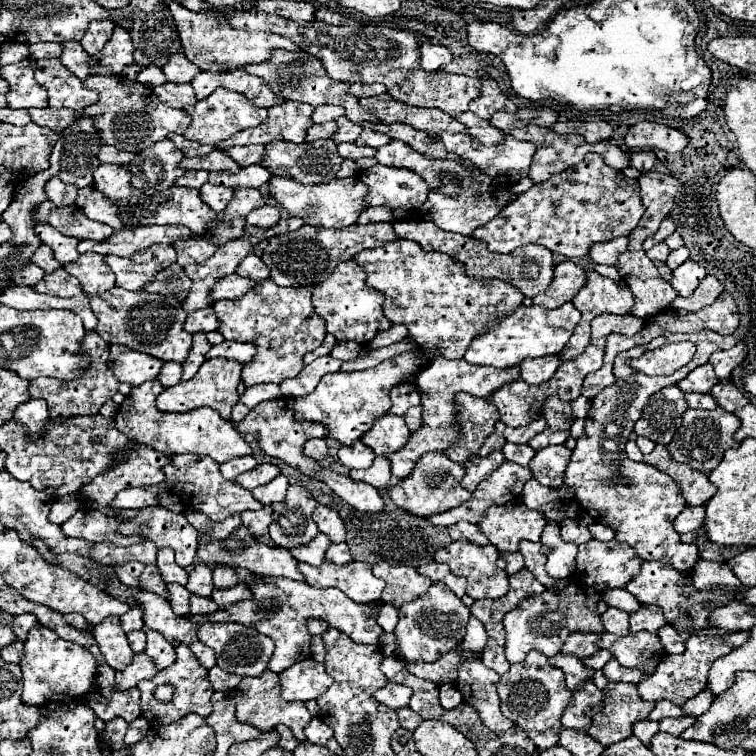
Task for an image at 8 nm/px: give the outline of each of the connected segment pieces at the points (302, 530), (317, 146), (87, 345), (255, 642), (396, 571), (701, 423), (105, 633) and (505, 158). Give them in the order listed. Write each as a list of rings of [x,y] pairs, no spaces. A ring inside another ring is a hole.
[[[290,485],[286,499],[272,505],[274,513],[270,523],[270,539],[284,549],[308,545],[308,541],[318,535],[318,527],[312,521],[316,505],[318,503],[304,487]]]
[[[320,139],[314,143],[286,143],[286,141],[272,141],[266,145],[266,155],[262,165],[272,171],[272,173],[282,173],[292,177],[298,183],[306,183],[306,185],[314,185],[314,183],[328,183],[330,179],[334,179],[336,171],[340,169],[342,157],[336,151],[336,145],[332,139]]]
[[[86,331],[86,337],[82,341],[82,353],[90,357],[88,367],[76,377],[74,381],[58,381],[58,379],[46,379],[38,377],[30,381],[30,395],[34,399],[46,399],[50,419],[52,421],[68,421],[70,417],[78,415],[98,415],[100,407],[112,399],[114,393],[118,393],[118,381],[112,375],[112,369],[108,367],[108,343],[102,341],[102,337],[96,331]]]
[[[202,623],[198,629],[198,639],[206,647],[214,649],[216,665],[220,669],[236,673],[240,677],[262,675],[268,669],[270,657],[274,653],[274,643],[266,635],[260,635],[256,629],[242,623]]]
[[[386,561],[374,565],[374,575],[386,581],[386,587],[382,591],[382,601],[394,605],[396,609],[418,599],[432,585],[432,581],[420,575],[414,567],[390,565]]]
[[[716,407],[714,411],[698,411],[698,409],[688,409],[682,417],[682,425],[678,427],[678,433],[674,433],[668,451],[674,461],[686,463],[696,471],[710,473],[720,461],[726,449],[738,447],[738,441],[734,439],[734,433],[738,431],[740,421],[734,413],[724,411],[722,407]]]
[[[108,617],[106,621],[98,623],[92,631],[94,631],[92,635],[104,655],[104,661],[114,671],[126,669],[126,665],[130,665],[130,661],[134,659],[134,651],[130,649],[128,641],[126,641],[126,633],[122,631],[118,619]]]
[[[442,133],[440,135],[446,151],[462,157],[462,159],[468,159],[472,161],[480,171],[484,171],[486,175],[490,175],[492,179],[496,181],[502,181],[502,183],[514,183],[514,181],[520,181],[524,177],[528,177],[528,169],[530,169],[530,161],[532,161],[532,155],[536,151],[536,147],[528,141],[516,141],[512,135],[506,137],[506,141],[502,145],[496,145],[496,147],[486,147],[482,145],[480,141],[474,141],[474,137],[466,135],[466,133]]]

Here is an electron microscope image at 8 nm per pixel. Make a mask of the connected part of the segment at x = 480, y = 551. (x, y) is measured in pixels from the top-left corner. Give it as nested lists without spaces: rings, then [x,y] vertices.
[[[452,541],[450,545],[438,549],[434,559],[438,563],[446,563],[454,575],[462,575],[468,579],[466,595],[472,599],[496,599],[496,597],[506,595],[506,591],[508,591],[508,573],[496,569],[498,549],[494,545],[478,547],[478,545],[466,543],[466,541]]]

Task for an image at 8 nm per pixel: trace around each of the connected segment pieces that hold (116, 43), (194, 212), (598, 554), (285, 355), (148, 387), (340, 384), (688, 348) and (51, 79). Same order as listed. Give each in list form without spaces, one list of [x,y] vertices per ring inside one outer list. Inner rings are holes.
[[[124,27],[114,29],[112,39],[106,47],[90,57],[90,75],[106,75],[106,77],[120,77],[124,67],[132,65],[132,41]]]
[[[168,187],[156,203],[164,203],[156,213],[146,215],[140,225],[186,225],[194,235],[204,237],[210,221],[216,219],[214,209],[204,205],[198,189]]]
[[[590,541],[578,547],[576,573],[588,577],[586,585],[606,591],[612,587],[626,587],[626,583],[640,571],[642,559],[626,543],[618,541]]]
[[[264,279],[238,299],[216,301],[212,307],[220,319],[218,331],[224,339],[254,341],[258,353],[254,361],[242,369],[242,381],[246,387],[258,383],[280,383],[294,377],[304,367],[304,355],[314,351],[326,337],[324,321],[316,317],[312,307],[312,293],[306,287],[280,287],[274,281]]]
[[[146,381],[138,387],[132,387],[132,393],[126,397],[122,407],[118,409],[114,423],[116,429],[122,431],[134,443],[146,443],[152,449],[166,453],[166,455],[180,455],[180,453],[196,453],[208,455],[216,463],[226,463],[234,457],[252,455],[250,443],[234,429],[230,421],[224,421],[212,409],[194,409],[192,413],[160,413],[156,409],[156,397],[162,391],[162,385],[154,381]]]
[[[418,347],[414,351],[406,351],[402,355],[396,355],[388,361],[382,361],[380,365],[364,371],[352,371],[352,373],[328,373],[322,377],[318,387],[306,395],[294,401],[294,409],[298,419],[324,423],[328,427],[328,437],[340,441],[342,445],[350,445],[356,439],[360,439],[370,425],[374,423],[374,417],[380,417],[382,413],[388,413],[390,409],[390,389],[418,373],[420,367],[434,361],[438,357],[438,349]]]
[[[688,341],[670,343],[646,351],[638,359],[630,359],[630,367],[644,375],[672,375],[676,369],[686,365],[692,357],[694,357],[694,345],[690,345]]]
[[[38,59],[36,81],[48,89],[48,105],[52,109],[70,107],[80,113],[98,101],[98,93],[84,89],[82,81],[74,77],[60,59]]]

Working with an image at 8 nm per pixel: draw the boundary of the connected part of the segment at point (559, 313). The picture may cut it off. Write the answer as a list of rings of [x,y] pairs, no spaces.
[[[566,303],[564,307],[558,307],[554,311],[548,311],[538,305],[520,305],[518,309],[514,309],[514,313],[506,317],[494,317],[492,323],[494,325],[490,325],[486,333],[474,337],[464,359],[472,365],[490,365],[496,369],[506,369],[512,365],[520,365],[526,357],[536,359],[560,353],[562,347],[568,343],[574,327],[578,325],[578,309],[572,303]]]

